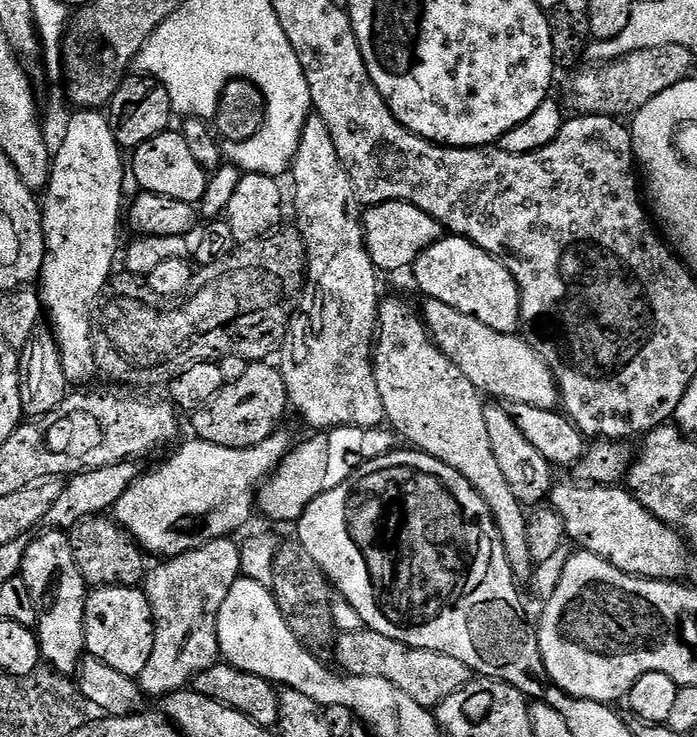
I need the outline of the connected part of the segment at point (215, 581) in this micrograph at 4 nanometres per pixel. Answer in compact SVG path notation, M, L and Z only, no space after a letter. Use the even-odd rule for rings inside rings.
M232 538L209 540L208 543L192 548L180 556L165 559L156 569L145 575L142 585L144 593L152 607L154 622L154 650L150 654L150 662L146 662L146 670L138 678L140 691L145 697L163 698L172 692L187 689L195 681L199 672L210 670L221 659L218 642L218 610L222 610L222 602L226 602L226 594L236 580L241 579L240 544Z

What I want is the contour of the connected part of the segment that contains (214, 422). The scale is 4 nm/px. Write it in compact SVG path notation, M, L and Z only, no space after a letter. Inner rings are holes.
M268 362L249 363L246 374L238 378L238 382L225 384L224 389L202 410L191 417L196 427L195 435L206 442L214 442L214 446L230 446L231 448L249 448L258 446L258 442L266 442L281 427L284 415L289 415L290 405L284 375L279 367Z

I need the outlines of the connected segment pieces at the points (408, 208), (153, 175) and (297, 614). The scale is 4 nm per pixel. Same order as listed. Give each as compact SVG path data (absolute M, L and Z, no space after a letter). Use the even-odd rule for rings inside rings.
M386 202L373 204L363 213L364 240L368 244L368 253L374 266L381 273L400 272L411 269L416 259L430 246L442 239L446 229L426 210L418 210L410 202Z
M165 130L134 149L130 156L130 176L136 179L140 192L166 194L166 198L199 205L202 194L206 194L209 173L193 157L186 138L179 131Z
M299 542L281 543L276 550L276 561L272 564L272 595L278 602L278 610L282 610L282 618L294 630L294 634L309 650L321 650L333 643L338 629L332 613L334 589L328 582L323 570L306 554Z

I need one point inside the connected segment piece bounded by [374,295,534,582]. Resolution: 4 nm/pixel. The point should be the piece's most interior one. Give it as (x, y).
(426, 398)

